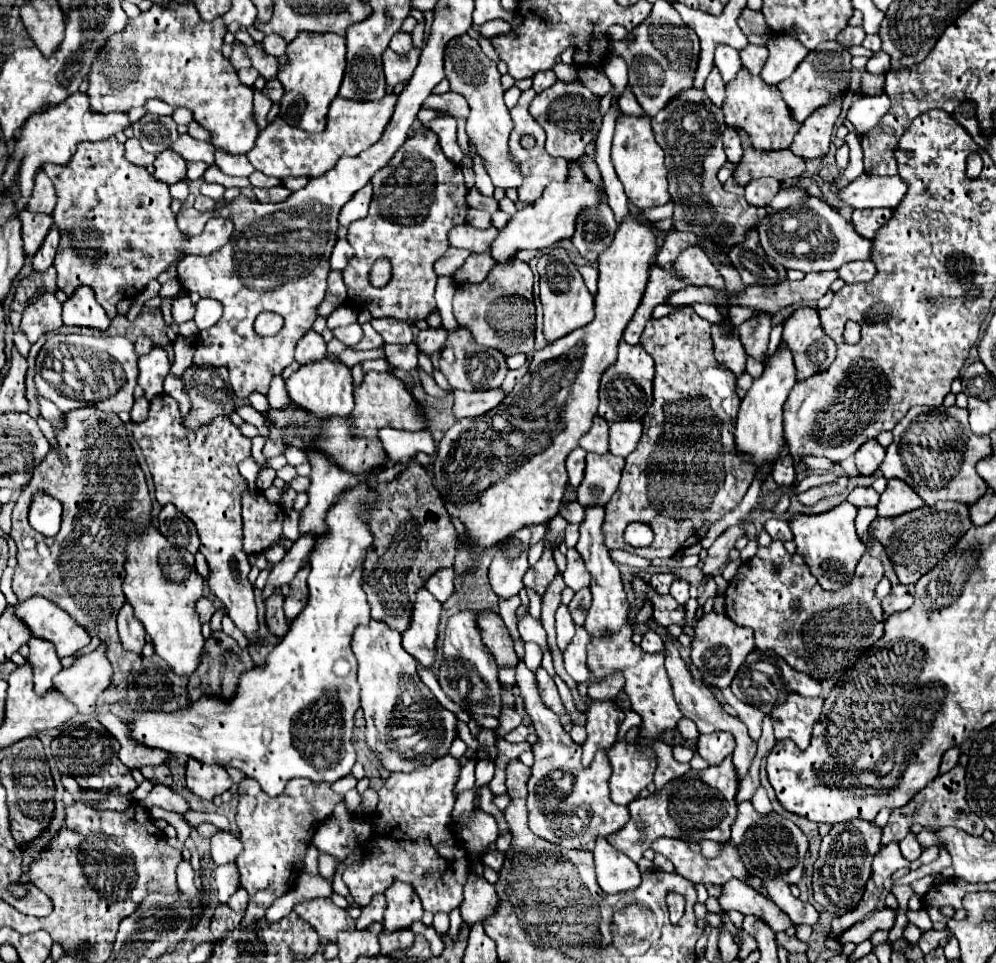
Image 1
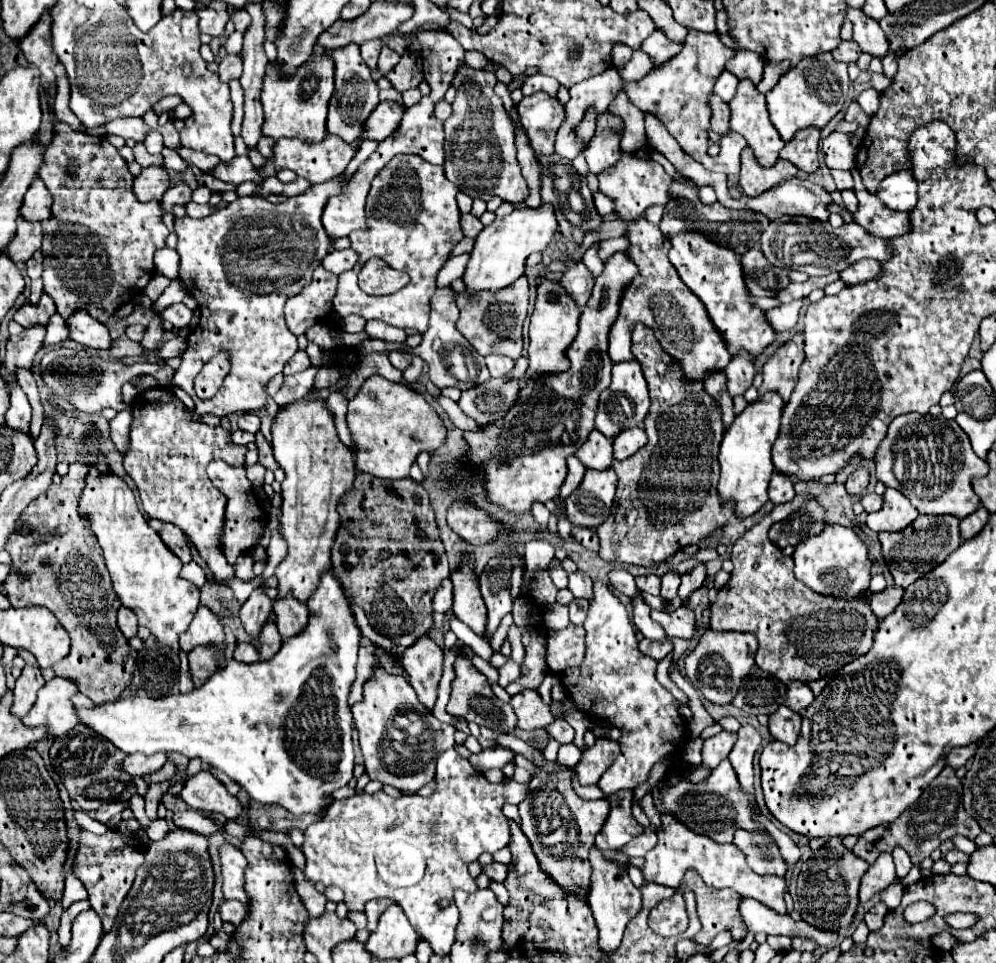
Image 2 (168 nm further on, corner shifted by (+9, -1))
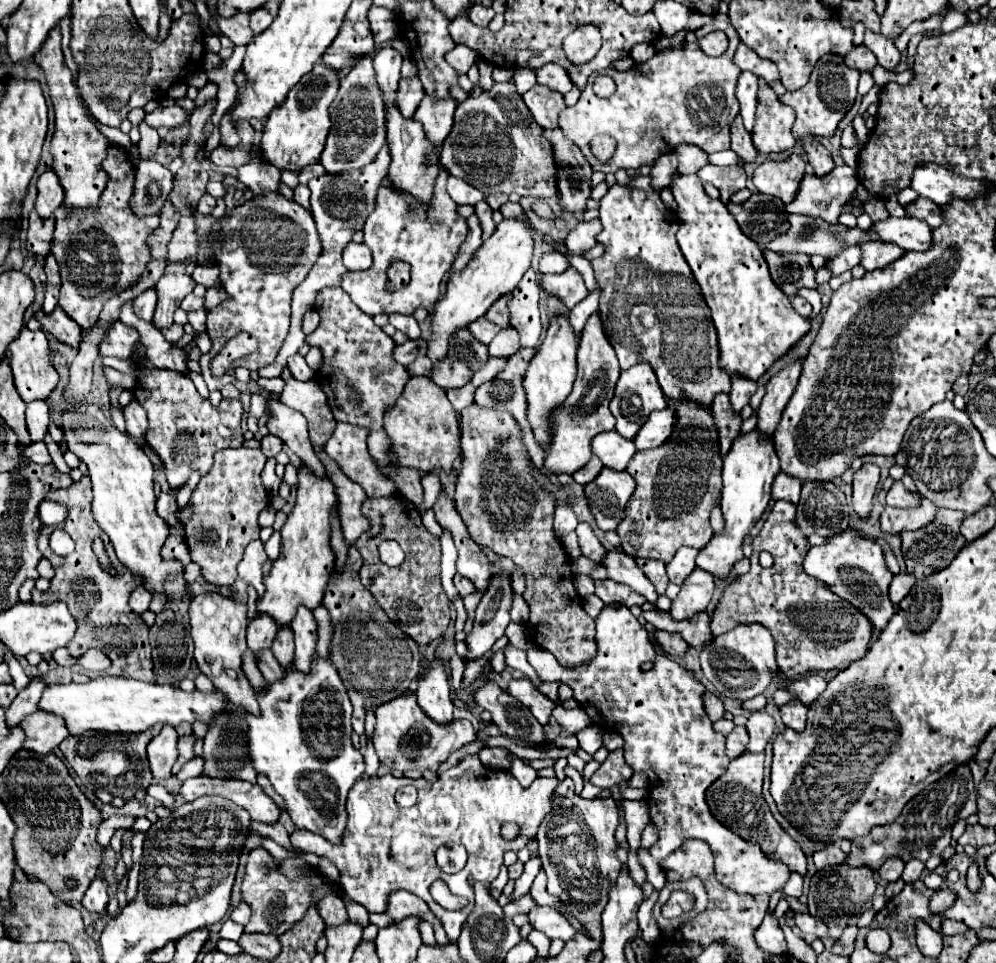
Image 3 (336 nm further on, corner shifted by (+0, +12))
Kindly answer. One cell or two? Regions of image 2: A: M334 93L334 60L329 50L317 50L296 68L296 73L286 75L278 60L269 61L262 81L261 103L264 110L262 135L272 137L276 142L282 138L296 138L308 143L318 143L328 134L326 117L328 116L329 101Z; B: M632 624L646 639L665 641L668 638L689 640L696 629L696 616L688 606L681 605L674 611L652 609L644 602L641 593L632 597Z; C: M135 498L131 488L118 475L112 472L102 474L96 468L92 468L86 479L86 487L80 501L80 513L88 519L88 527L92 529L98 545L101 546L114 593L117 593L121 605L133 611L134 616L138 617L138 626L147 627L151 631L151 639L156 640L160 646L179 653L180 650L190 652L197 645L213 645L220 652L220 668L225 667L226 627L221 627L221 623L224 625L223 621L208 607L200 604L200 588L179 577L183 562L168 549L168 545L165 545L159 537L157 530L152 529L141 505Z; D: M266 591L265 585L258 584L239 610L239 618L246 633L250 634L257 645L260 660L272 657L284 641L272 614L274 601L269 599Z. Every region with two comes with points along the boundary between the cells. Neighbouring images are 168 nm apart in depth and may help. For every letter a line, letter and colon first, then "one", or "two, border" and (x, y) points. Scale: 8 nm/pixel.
A: one
B: two, border (653, 611), (651, 617), (661, 625), (661, 628), (668, 637)
C: two, border (199, 603), (188, 627), (178, 636), (180, 649)
D: two, border (272, 615), (261, 625), (257, 636), (253, 639)

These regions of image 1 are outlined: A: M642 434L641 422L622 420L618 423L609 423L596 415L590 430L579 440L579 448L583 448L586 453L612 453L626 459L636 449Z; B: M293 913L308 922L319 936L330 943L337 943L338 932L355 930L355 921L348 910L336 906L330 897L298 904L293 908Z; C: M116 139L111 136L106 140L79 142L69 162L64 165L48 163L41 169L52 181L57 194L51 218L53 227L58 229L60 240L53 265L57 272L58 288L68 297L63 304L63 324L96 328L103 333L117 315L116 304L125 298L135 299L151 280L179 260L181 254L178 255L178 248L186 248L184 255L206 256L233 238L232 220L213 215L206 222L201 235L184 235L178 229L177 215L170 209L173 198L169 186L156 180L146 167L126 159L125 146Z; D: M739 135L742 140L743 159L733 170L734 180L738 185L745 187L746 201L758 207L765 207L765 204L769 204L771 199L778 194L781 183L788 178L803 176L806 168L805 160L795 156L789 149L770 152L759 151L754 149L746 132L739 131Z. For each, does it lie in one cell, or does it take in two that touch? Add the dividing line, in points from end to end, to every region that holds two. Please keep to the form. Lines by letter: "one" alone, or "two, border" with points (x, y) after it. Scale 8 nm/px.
A: two, border (609, 423), (608, 446), (610, 452)
B: one
C: two, border (68, 297), (81, 285), (86, 285), (93, 291), (93, 296), (97, 303), (111, 318)
D: two, border (780, 183), (770, 176), (762, 176), (752, 179), (745, 187)

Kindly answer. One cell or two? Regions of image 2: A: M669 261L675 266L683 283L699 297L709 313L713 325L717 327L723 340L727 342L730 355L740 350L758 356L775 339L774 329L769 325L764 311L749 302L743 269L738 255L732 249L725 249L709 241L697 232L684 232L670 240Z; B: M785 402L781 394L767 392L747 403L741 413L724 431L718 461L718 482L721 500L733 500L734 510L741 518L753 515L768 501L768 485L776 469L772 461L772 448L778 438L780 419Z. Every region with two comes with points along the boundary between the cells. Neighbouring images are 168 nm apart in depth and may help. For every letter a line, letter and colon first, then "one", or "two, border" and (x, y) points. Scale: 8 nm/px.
A: one
B: one

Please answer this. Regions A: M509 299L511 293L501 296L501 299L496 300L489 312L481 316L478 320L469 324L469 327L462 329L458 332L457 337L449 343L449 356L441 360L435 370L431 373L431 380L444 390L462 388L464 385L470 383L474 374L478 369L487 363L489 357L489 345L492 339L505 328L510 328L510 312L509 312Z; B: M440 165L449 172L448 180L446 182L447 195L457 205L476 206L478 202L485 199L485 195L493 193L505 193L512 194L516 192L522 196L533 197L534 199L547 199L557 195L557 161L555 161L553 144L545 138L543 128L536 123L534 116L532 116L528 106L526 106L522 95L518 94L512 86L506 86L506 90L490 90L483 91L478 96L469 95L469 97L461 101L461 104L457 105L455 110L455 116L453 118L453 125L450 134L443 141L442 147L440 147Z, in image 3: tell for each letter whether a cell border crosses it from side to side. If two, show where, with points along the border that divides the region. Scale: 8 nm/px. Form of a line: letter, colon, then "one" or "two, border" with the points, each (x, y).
A: two, border (468, 327), (469, 332), (479, 342), (488, 347)
B: two, border (449, 175), (463, 179), (485, 194)

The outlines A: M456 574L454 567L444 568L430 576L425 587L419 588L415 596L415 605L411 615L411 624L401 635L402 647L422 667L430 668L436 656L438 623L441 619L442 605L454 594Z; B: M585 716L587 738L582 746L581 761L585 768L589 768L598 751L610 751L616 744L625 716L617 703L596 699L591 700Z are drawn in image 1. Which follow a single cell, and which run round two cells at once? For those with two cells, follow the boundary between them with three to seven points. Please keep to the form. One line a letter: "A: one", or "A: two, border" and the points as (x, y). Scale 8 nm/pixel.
A: two, border (425, 586), (433, 597), (442, 604)
B: one

